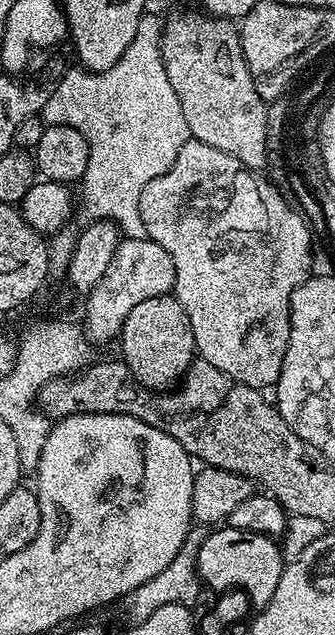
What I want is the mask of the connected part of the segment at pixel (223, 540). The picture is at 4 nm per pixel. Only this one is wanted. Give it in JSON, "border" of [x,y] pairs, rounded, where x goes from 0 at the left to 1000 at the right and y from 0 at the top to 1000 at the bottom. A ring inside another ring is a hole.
{"border":[[[684,827],[630,835],[591,866],[591,910],[618,926],[648,934],[710,926],[770,959],[812,946],[812,934],[824,934],[824,921],[836,921],[845,891],[842,863],[809,844],[719,836]]]}

